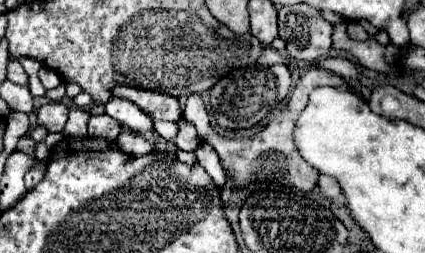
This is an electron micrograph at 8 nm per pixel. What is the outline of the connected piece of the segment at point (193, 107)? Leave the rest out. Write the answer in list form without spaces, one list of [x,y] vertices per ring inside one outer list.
[[[309,69],[307,75],[301,77],[301,81],[297,83],[297,87],[291,93],[291,105],[287,105],[283,111],[279,111],[273,121],[261,129],[253,139],[223,139],[207,121],[207,111],[203,105],[203,99],[199,95],[189,95],[185,101],[185,109],[183,109],[183,117],[187,121],[191,121],[199,133],[199,139],[213,145],[213,149],[217,151],[221,163],[225,169],[229,169],[235,177],[235,183],[243,183],[243,181],[255,181],[255,179],[265,179],[265,177],[281,177],[281,181],[293,185],[299,191],[311,191],[317,185],[319,179],[319,171],[315,171],[297,151],[295,143],[293,143],[293,127],[297,117],[301,115],[301,111],[307,105],[307,97],[315,87],[321,85],[329,85],[329,87],[337,87],[337,89],[347,89],[343,77],[325,71],[325,69]]]

